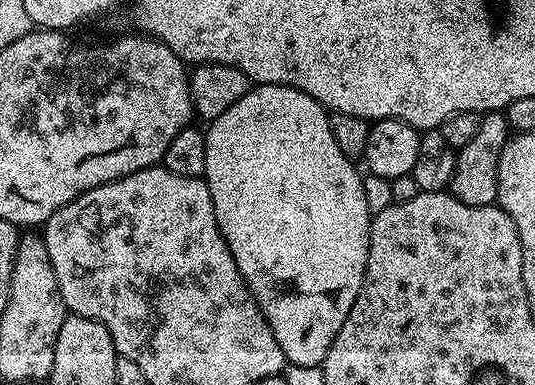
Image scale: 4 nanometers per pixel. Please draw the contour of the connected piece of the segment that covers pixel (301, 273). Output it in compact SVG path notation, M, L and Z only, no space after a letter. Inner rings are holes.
M264 83L261 85L251 86L248 93L244 93L244 97L240 97L240 101L236 101L236 105L232 105L232 109L224 109L224 113L220 113L220 117L216 117L205 128L206 132L206 173L205 181L208 189L212 193L212 205L216 213L216 221L220 233L224 237L224 241L228 245L228 249L232 253L232 257L236 261L236 269L240 269L240 277L244 277L246 288L252 293L252 297L258 303L258 308L264 313L264 317L268 321L268 325L272 329L272 337L276 337L276 341L280 345L280 349L284 353L287 364L296 367L321 367L324 357L328 357L328 349L332 345L332 341L336 341L336 333L340 333L340 325L344 325L344 321L348 317L348 313L352 309L352 305L356 301L356 297L360 293L363 281L366 280L366 266L368 265L368 245L370 244L370 221L371 214L368 209L368 201L364 197L364 178L363 172L358 172L355 160L344 157L344 153L340 153L340 145L336 145L336 137L332 137L332 129L330 128L330 115L321 103L316 102L308 93L299 91L297 87L285 87L284 85L272 85Z

